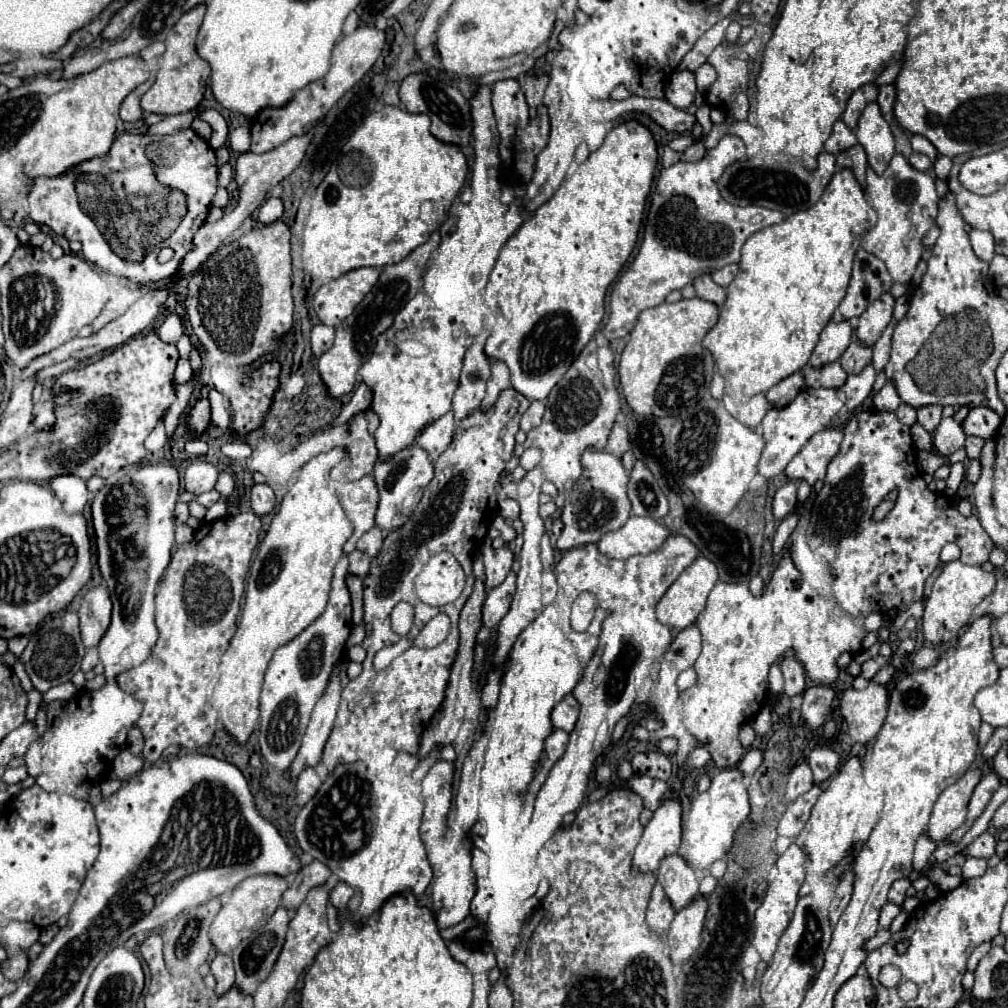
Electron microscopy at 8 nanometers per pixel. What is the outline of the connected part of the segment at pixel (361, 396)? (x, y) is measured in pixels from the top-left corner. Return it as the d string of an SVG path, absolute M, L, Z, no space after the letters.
M360 383L358 387L356 387L356 391L354 391L354 395L352 395L352 399L350 399L350 403L342 409L342 413L328 425L328 427L336 427L336 425L344 425L344 421L348 421L352 415L356 415L356 413L360 413L360 411L364 411L364 409L368 409L372 405L372 391L364 385L364 383Z

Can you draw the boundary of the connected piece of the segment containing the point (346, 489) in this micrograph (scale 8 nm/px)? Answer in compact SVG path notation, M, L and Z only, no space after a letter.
M370 475L338 485L338 501L354 525L352 537L344 545L344 553L356 549L356 541L374 525L374 515L378 509L378 489Z

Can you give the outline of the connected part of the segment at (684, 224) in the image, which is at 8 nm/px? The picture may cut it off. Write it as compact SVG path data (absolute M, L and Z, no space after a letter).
M724 135L718 145L706 151L700 161L678 161L660 171L648 209L640 251L610 293L610 319L602 329L606 339L626 337L634 329L636 319L644 309L664 303L670 291L680 291L692 283L696 275L710 275L728 263L738 263L740 249L750 235L784 219L780 211L764 209L758 205L738 207L720 197L716 185L718 177L726 171L728 165L744 159L744 141L736 135Z

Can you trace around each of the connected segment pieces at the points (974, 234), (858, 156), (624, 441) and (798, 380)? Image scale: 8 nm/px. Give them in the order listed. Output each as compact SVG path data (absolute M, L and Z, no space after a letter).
M972 229L970 231L970 243L974 253L984 259L984 261L992 261L994 253L994 237L988 231L980 231L980 229Z
M854 145L846 151L842 151L838 157L836 157L836 167L838 169L850 169L858 183L862 185L862 189L866 189L866 153L860 145Z
M618 423L614 425L610 437L608 437L608 445L606 445L606 451L616 455L616 457L622 457L626 451L630 449L630 441L628 441L628 433L626 429L622 429Z
M798 371L786 379L782 379L778 385L774 385L768 393L766 393L766 399L772 407L776 409L782 409L784 405L788 405L796 393L800 393L800 389L804 389L804 373Z

